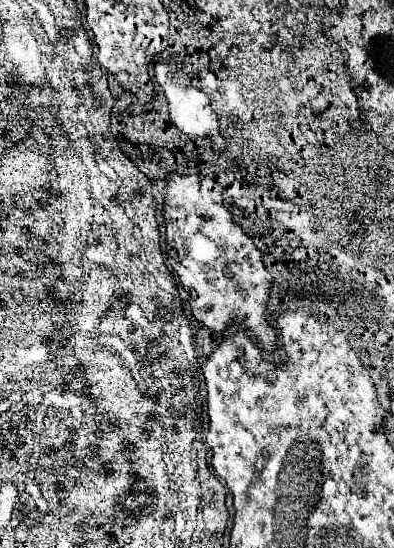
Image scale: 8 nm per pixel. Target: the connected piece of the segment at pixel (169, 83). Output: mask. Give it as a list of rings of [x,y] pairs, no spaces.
[[[158,61],[156,67],[154,67],[154,77],[156,77],[156,83],[160,85],[160,89],[164,89],[164,95],[168,99],[168,111],[170,111],[170,121],[186,135],[202,135],[202,139],[208,139],[212,149],[216,153],[224,153],[230,149],[230,143],[224,139],[222,131],[220,131],[220,125],[218,125],[218,119],[210,107],[210,101],[208,101],[208,95],[200,89],[194,89],[194,87],[188,87],[188,85],[178,85],[168,69],[168,65],[164,61]]]

